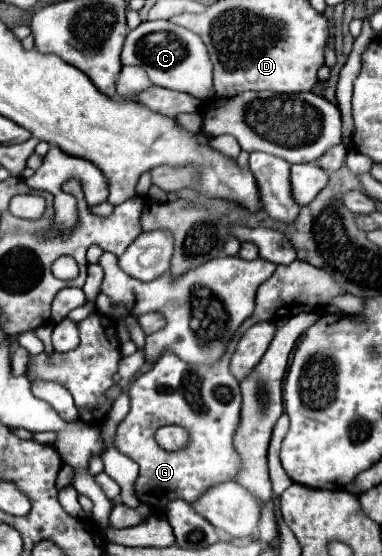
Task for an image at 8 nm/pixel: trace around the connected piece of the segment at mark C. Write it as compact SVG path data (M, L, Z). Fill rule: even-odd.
M168 20L142 22L138 28L130 30L122 50L124 66L142 66L150 76L152 84L192 94L196 98L212 98L216 92L212 88L212 62L208 58L206 46L198 34L188 28L176 26Z

